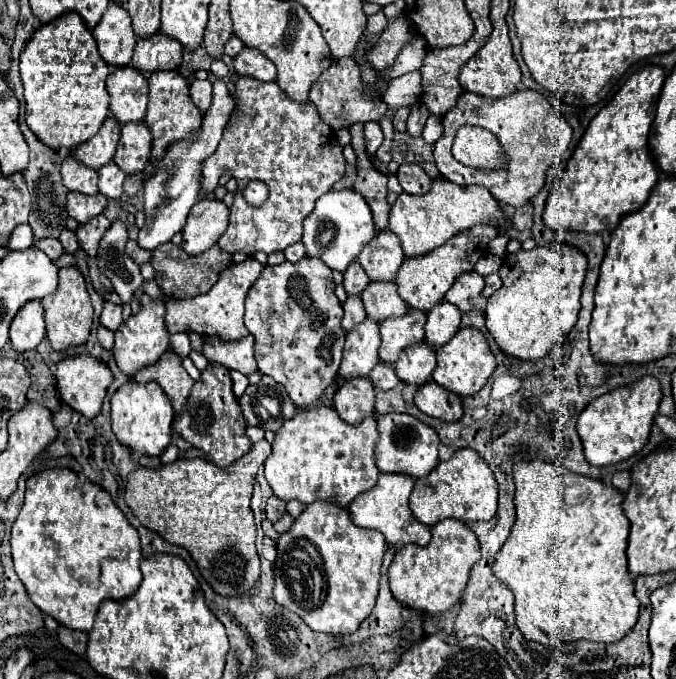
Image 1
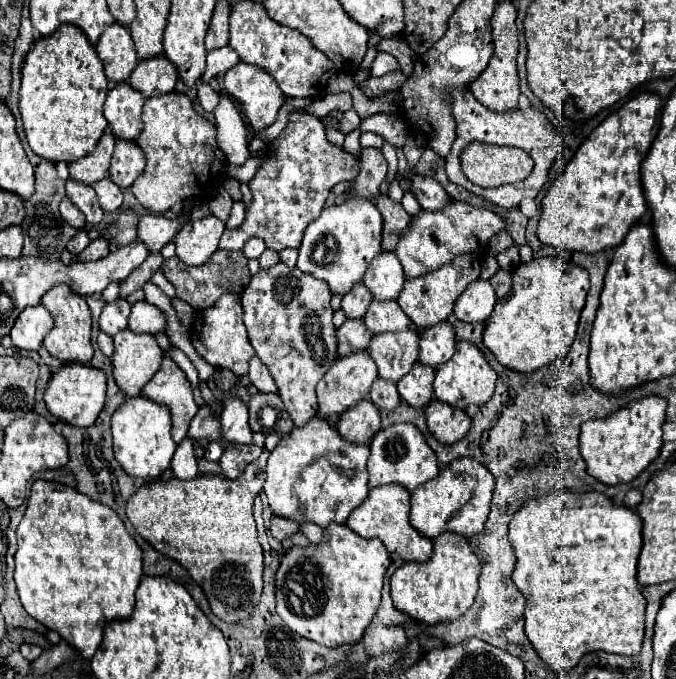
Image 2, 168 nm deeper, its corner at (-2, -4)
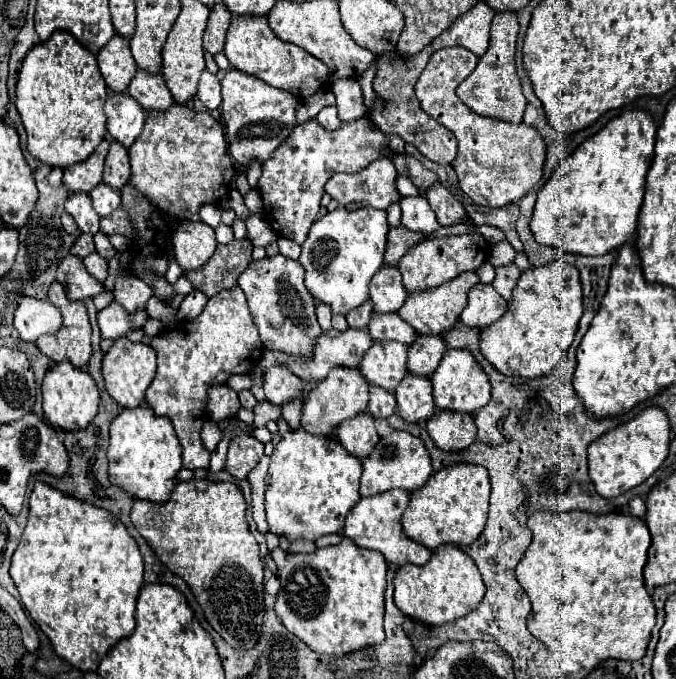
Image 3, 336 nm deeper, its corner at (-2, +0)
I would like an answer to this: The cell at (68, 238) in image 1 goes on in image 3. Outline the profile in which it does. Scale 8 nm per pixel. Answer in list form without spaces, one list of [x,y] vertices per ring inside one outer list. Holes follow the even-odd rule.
[[[80,234],[74,242],[74,246],[70,248],[70,254],[76,254],[80,258],[84,258],[86,254],[90,254],[94,250],[94,240],[92,234]]]

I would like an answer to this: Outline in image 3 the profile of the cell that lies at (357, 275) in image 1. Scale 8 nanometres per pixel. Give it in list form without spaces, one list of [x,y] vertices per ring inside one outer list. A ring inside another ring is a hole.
[[[366,300],[366,302],[362,302],[358,308],[354,308],[354,310],[350,310],[350,312],[346,314],[348,326],[350,326],[350,328],[358,328],[358,330],[366,330],[368,320],[370,320],[370,314],[372,314],[372,302]]]

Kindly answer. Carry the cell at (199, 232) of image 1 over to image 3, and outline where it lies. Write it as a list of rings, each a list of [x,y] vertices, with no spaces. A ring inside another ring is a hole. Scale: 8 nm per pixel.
[[[184,220],[172,238],[174,258],[182,270],[200,268],[216,250],[216,232],[200,220]]]

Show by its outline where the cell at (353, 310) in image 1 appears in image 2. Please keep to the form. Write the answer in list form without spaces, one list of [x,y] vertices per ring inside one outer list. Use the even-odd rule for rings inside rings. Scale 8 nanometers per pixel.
[[[346,320],[338,330],[336,330],[336,340],[338,340],[338,358],[368,350],[368,344],[372,340],[372,334],[366,330],[366,324],[362,320]]]

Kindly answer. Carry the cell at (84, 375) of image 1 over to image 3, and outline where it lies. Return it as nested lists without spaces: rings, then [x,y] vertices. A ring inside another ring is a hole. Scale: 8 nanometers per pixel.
[[[70,360],[54,364],[44,382],[42,382],[42,406],[44,406],[44,416],[54,428],[62,430],[82,430],[86,428],[94,416],[98,414],[98,404],[100,404],[100,392],[94,382],[94,378],[76,366],[72,366]]]

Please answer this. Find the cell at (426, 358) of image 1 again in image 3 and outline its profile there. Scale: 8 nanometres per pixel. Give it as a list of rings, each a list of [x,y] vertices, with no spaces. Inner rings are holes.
[[[406,374],[404,380],[398,384],[394,396],[400,408],[400,416],[408,422],[428,420],[434,412],[432,382],[426,376]]]

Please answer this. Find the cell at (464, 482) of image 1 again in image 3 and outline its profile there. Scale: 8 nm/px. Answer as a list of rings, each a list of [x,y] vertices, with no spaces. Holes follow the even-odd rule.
[[[452,464],[434,472],[426,484],[412,492],[410,504],[402,516],[404,532],[434,550],[440,544],[466,546],[474,542],[484,530],[488,518],[488,496],[490,496],[490,474],[478,464]]]

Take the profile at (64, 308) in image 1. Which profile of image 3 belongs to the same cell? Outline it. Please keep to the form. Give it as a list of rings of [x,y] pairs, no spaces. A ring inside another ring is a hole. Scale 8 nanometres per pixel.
[[[54,280],[50,290],[48,290],[48,300],[60,308],[62,312],[62,328],[56,332],[56,334],[48,334],[48,336],[40,336],[36,340],[36,346],[42,350],[42,354],[46,354],[48,358],[52,358],[54,362],[62,362],[62,360],[70,360],[76,368],[86,368],[88,366],[88,360],[90,360],[90,354],[92,354],[92,348],[90,348],[90,322],[88,322],[88,312],[86,312],[86,306],[84,302],[80,300],[70,300],[64,292],[64,286]]]

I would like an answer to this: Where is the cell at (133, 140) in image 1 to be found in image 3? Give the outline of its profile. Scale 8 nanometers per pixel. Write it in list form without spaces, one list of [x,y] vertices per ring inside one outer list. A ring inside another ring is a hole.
[[[112,142],[110,152],[106,156],[106,168],[104,168],[104,182],[122,188],[130,178],[130,158],[128,150],[120,142]]]

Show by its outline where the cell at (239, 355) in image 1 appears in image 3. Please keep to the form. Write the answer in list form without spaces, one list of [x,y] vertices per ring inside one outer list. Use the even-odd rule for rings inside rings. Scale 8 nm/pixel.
[[[274,364],[264,372],[264,392],[268,402],[284,404],[288,398],[304,392],[304,384],[296,374],[290,372],[286,364]]]

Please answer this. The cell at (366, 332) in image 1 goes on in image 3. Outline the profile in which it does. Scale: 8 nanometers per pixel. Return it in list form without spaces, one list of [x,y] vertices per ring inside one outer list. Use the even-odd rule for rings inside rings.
[[[338,366],[338,368],[330,370],[330,374],[322,382],[318,382],[314,390],[310,390],[306,394],[306,402],[304,402],[304,410],[302,410],[302,428],[312,434],[318,434],[318,436],[330,436],[342,420],[352,418],[366,410],[368,388],[370,388],[370,384],[366,382],[366,378],[362,376],[362,372],[358,368]]]

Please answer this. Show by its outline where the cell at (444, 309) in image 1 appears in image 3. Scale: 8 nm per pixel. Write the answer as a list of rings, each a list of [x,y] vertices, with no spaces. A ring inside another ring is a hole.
[[[438,334],[418,336],[408,352],[408,372],[430,376],[446,352],[446,340]]]

